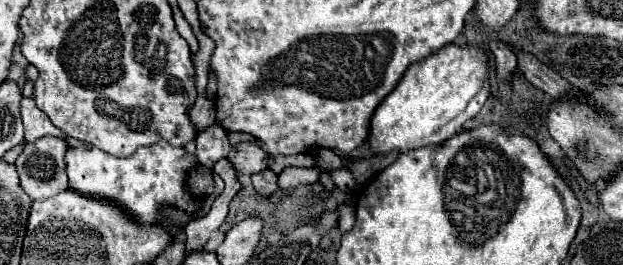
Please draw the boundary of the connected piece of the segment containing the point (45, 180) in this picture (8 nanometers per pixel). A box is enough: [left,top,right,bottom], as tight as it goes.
[16,135,70,199]

